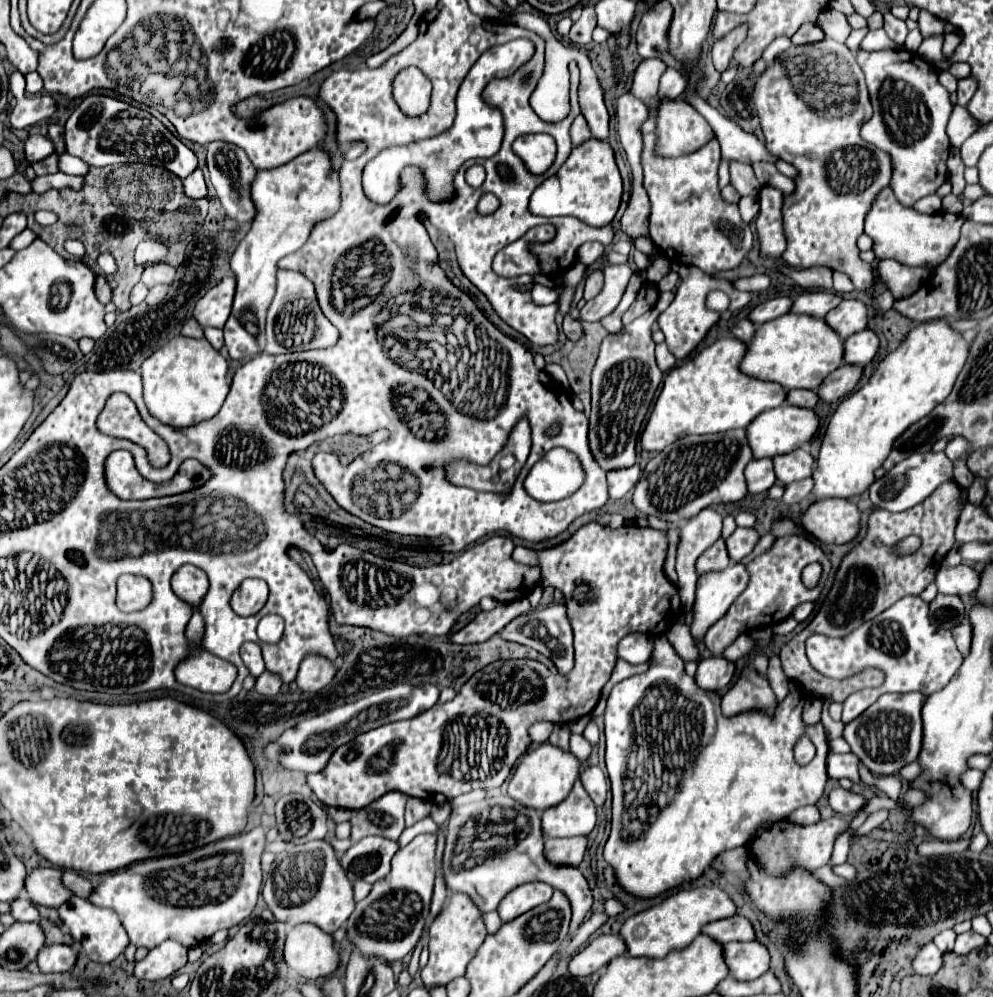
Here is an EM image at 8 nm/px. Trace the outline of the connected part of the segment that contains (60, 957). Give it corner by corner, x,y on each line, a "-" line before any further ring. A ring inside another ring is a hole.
70,945
42,947
36,961
42,973
64,973
74,967
76,951

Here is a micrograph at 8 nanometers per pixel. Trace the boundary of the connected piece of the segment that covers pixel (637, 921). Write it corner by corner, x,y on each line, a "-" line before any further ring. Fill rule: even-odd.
718,887
682,889
666,897
662,903
626,919
620,929
620,937
624,939
630,957
666,957
668,951
690,945
694,937
700,935
702,925
732,917
734,913
736,913
734,903

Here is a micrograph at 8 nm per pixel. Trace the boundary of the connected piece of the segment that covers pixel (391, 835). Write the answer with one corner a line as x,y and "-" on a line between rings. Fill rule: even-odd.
390,791
368,807
352,811
352,841
360,841
368,835
380,835
396,841
404,831
406,799
408,797
400,791

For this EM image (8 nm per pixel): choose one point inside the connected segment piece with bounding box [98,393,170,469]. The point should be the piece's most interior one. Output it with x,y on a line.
120,418

